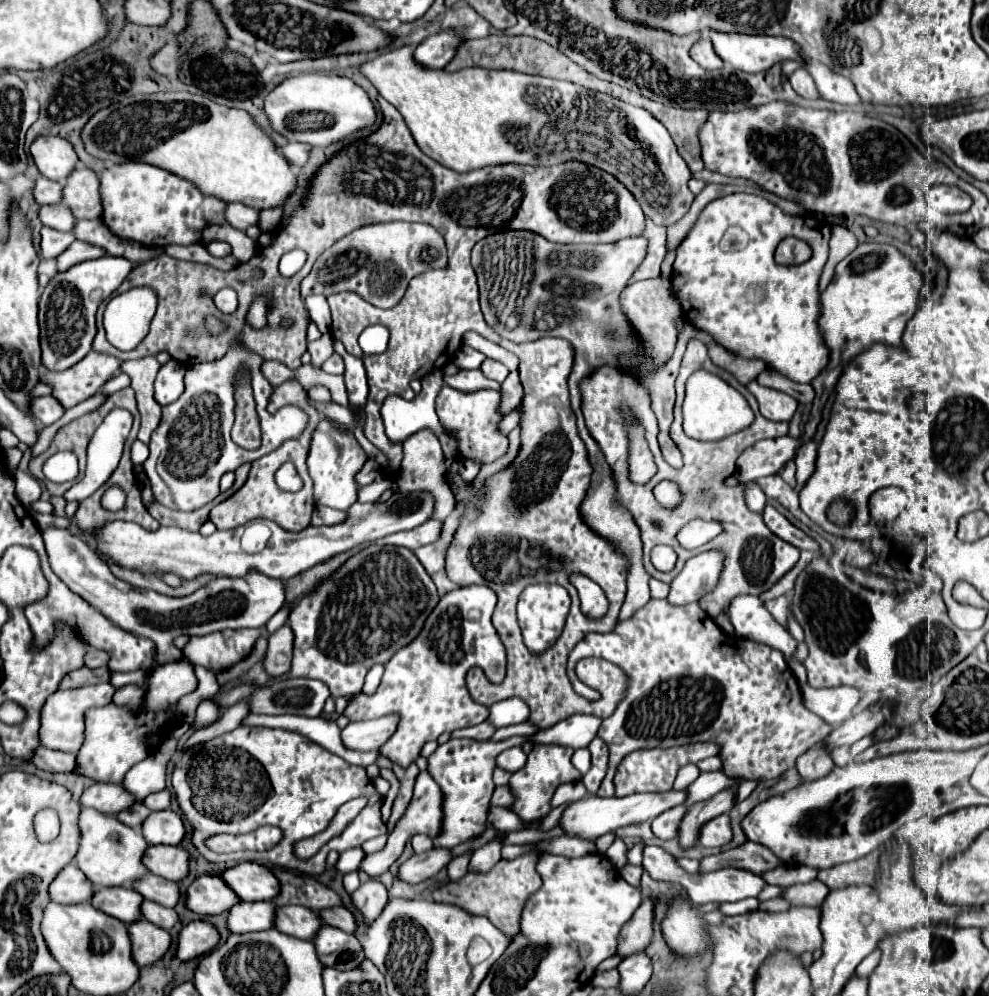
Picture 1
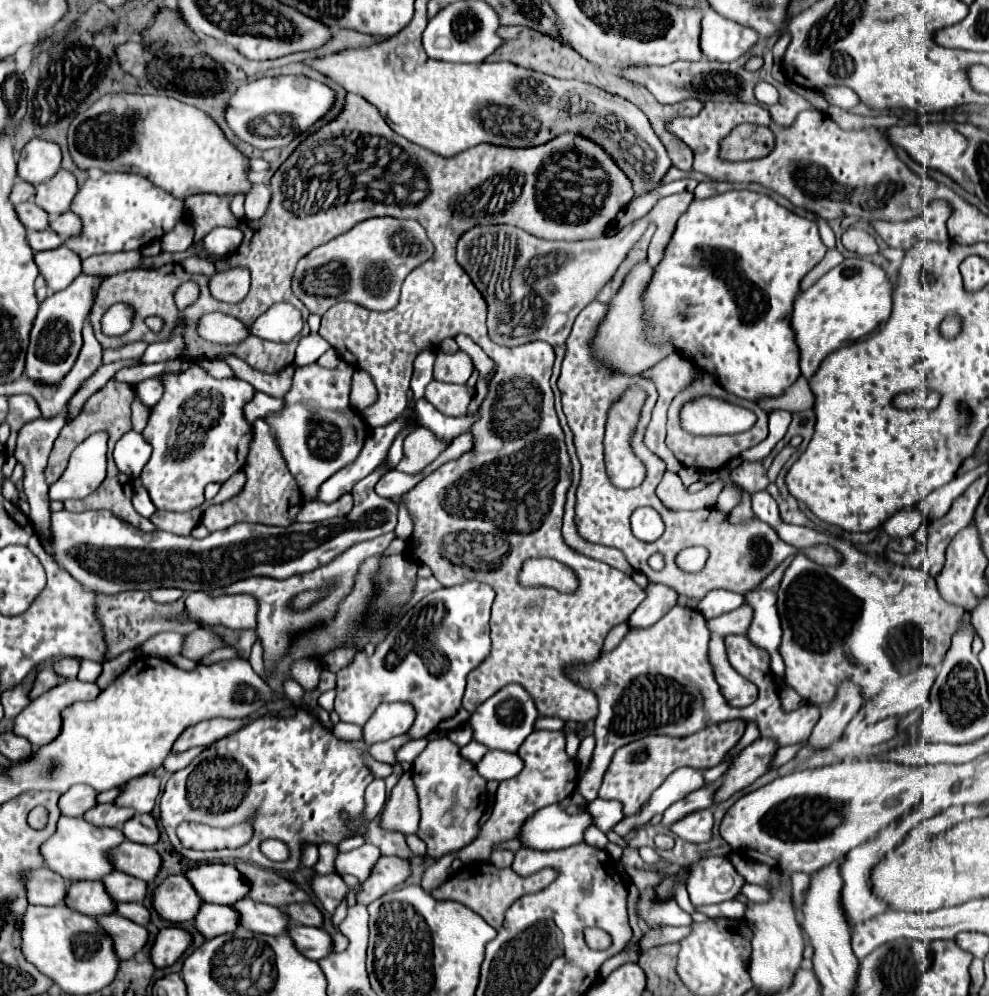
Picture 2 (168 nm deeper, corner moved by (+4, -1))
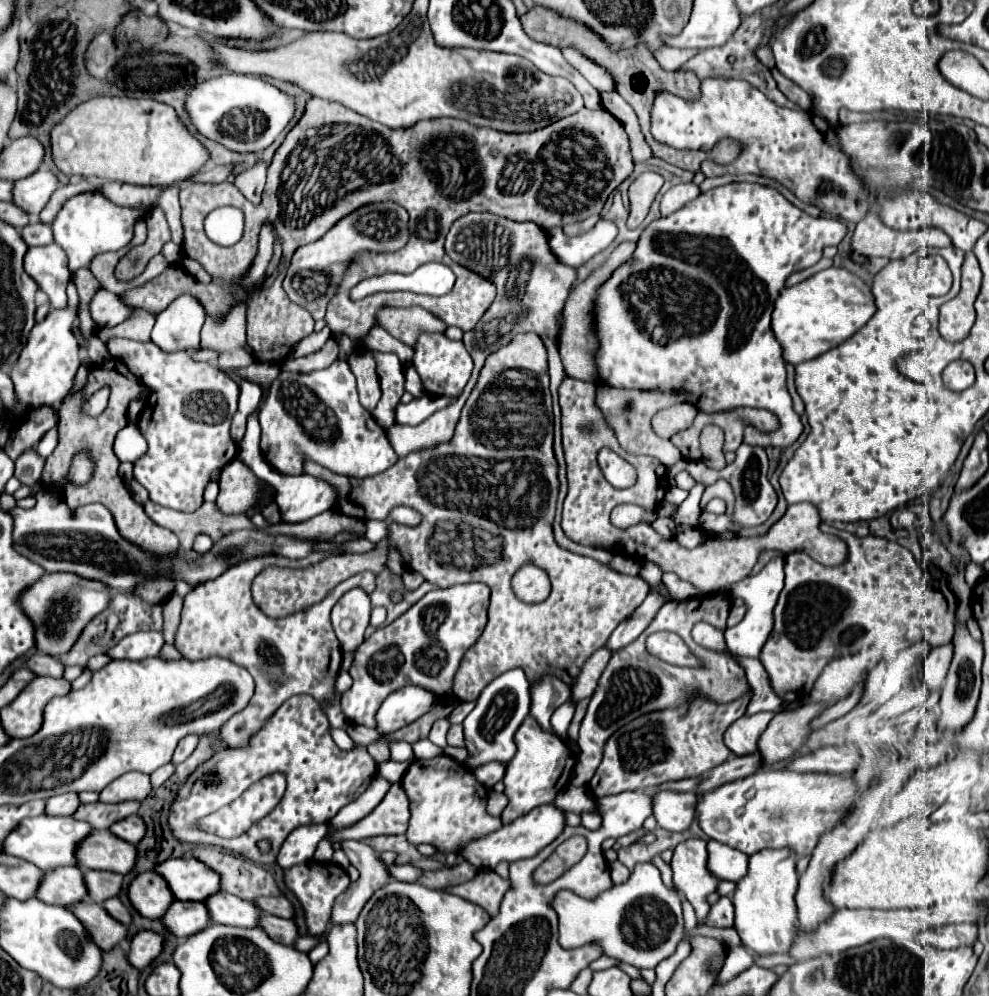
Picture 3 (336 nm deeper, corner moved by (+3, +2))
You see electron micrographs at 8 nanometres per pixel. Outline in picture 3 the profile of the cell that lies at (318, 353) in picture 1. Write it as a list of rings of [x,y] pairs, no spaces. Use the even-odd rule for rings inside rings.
[[[345,359],[311,373],[281,369],[269,385],[257,419],[261,425],[261,455],[283,475],[301,475],[303,457],[311,457],[337,475],[359,479],[383,473],[399,459],[389,445],[387,431],[359,403],[355,375]]]

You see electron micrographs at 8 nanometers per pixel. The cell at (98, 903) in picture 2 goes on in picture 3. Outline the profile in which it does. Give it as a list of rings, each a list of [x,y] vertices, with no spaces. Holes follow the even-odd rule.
[[[75,865],[47,871],[37,887],[35,899],[49,905],[61,905],[61,907],[79,903],[81,899],[85,899],[83,871]]]

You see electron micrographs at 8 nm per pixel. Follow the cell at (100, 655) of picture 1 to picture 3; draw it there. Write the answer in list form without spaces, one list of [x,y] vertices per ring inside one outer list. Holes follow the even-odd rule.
[[[43,653],[29,655],[25,665],[29,671],[33,671],[37,675],[49,675],[49,677],[61,677],[63,675],[63,665],[59,663],[59,659],[43,655]]]

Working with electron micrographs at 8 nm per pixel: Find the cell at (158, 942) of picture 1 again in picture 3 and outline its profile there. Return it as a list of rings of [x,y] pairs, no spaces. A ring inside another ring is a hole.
[[[83,899],[79,901],[79,905],[75,903],[67,909],[83,923],[85,931],[91,935],[93,943],[99,949],[111,949],[113,945],[117,945],[117,941],[125,939],[127,935],[127,929],[119,921],[113,921],[113,917],[109,917],[105,909],[97,903]]]

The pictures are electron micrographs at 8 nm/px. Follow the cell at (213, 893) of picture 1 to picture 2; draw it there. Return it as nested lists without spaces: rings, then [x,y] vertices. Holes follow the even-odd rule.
[[[184,874],[166,878],[154,890],[154,908],[170,922],[194,920],[202,904],[204,900],[198,896],[196,888]]]

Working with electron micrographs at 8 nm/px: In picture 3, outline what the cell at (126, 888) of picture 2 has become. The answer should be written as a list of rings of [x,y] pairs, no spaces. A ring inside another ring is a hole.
[[[83,871],[85,887],[87,887],[87,897],[93,903],[103,903],[109,897],[119,895],[123,875],[113,873],[113,871]]]

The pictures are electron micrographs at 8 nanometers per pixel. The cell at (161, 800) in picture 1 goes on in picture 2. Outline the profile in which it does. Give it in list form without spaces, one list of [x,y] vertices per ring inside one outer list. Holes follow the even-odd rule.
[[[140,776],[126,784],[124,792],[116,798],[116,804],[134,808],[136,812],[152,812],[156,798],[160,794],[160,778],[154,776]]]

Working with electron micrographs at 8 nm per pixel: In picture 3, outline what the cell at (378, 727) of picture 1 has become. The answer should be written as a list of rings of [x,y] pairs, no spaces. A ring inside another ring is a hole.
[[[407,685],[391,693],[377,711],[377,731],[379,733],[393,733],[411,721],[425,715],[437,697],[419,685]]]

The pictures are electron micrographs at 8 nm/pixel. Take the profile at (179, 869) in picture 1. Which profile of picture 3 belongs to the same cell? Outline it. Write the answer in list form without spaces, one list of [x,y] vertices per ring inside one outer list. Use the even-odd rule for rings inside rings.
[[[109,829],[89,833],[75,851],[75,859],[81,869],[103,869],[121,875],[133,869],[135,857],[135,847],[109,833]]]

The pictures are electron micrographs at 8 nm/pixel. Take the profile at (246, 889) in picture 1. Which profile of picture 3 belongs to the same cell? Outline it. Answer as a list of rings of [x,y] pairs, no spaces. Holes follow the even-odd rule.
[[[179,857],[155,865],[155,871],[165,879],[171,895],[179,901],[205,901],[219,891],[219,877],[197,859]]]

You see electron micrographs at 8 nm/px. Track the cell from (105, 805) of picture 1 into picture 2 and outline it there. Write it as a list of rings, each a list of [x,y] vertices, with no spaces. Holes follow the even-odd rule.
[[[86,784],[74,786],[60,798],[60,810],[64,816],[84,816],[90,808],[94,808],[98,792]]]

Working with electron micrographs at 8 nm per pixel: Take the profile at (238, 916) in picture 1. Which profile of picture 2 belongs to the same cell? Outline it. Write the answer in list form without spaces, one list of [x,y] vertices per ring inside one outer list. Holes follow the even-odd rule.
[[[202,904],[200,912],[196,914],[196,928],[206,936],[222,936],[232,934],[240,926],[240,914],[236,908],[218,906],[218,904]]]

